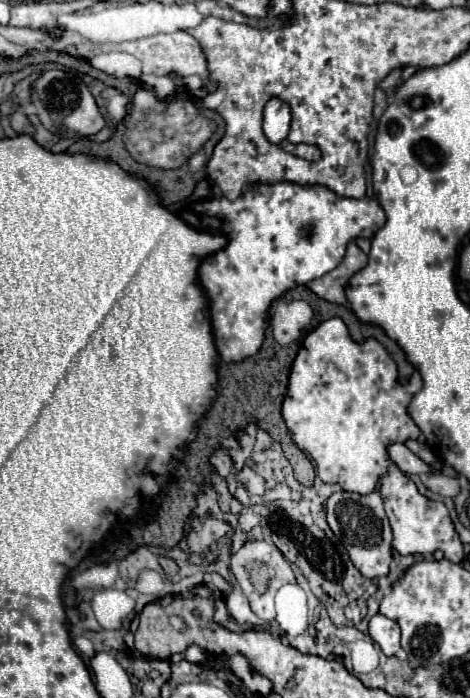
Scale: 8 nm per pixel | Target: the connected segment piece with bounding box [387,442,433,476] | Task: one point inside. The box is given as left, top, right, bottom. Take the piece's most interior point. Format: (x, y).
(405, 460)

